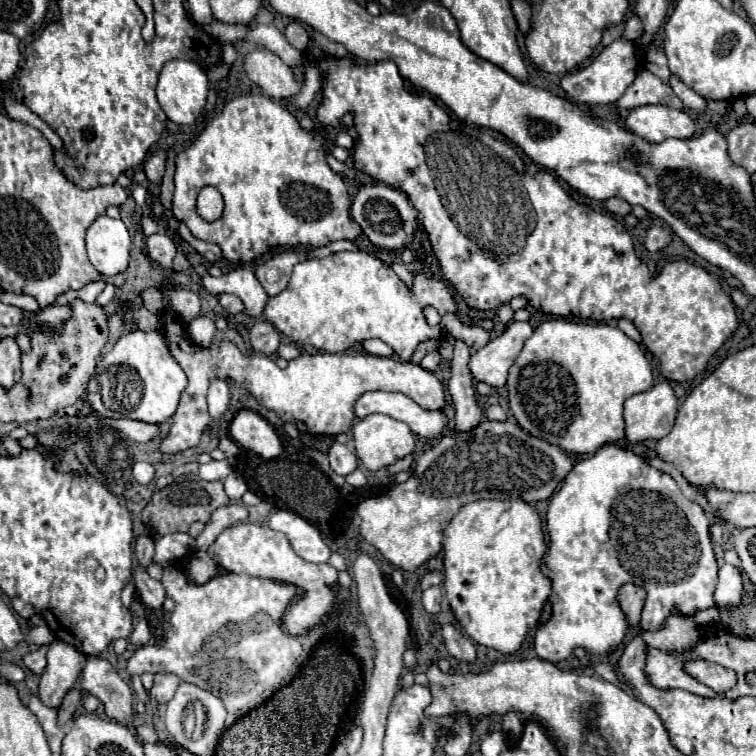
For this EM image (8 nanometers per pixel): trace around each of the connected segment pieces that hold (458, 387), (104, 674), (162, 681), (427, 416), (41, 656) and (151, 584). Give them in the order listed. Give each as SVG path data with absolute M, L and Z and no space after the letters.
M456 340L454 346L454 356L452 356L452 378L448 384L448 392L454 400L456 416L454 416L454 428L456 432L468 432L474 430L482 420L482 410L476 402L476 390L474 390L474 380L472 374L468 374L468 358L470 358L470 348Z
M86 656L86 666L82 670L82 688L104 704L108 718L120 722L122 726L128 726L132 734L136 732L136 726L132 724L132 690L108 660Z
M156 674L154 676L154 686L150 690L150 696L156 704L166 704L168 700L172 700L176 688L178 688L180 680L172 674Z
M366 392L356 400L354 412L358 418L374 412L386 414L394 420L408 424L408 428L422 438L434 438L446 426L444 410L424 410L412 398L400 392Z
M44 644L44 646L40 646L38 650L34 650L34 652L28 652L26 656L24 656L24 664L28 666L28 670L32 670L34 674L44 674L44 670L46 670L46 650L48 650L48 644Z
M136 564L136 568L134 568L134 584L136 584L136 590L140 592L142 602L148 608L160 608L162 606L164 596L166 596L162 582L152 580L140 564Z

